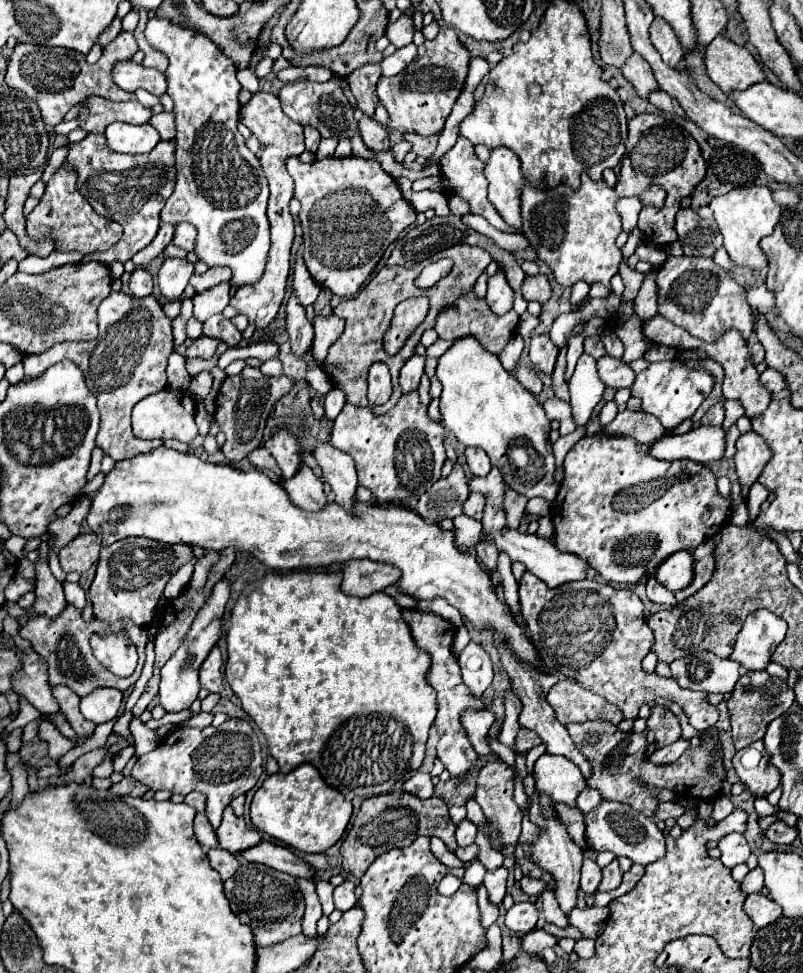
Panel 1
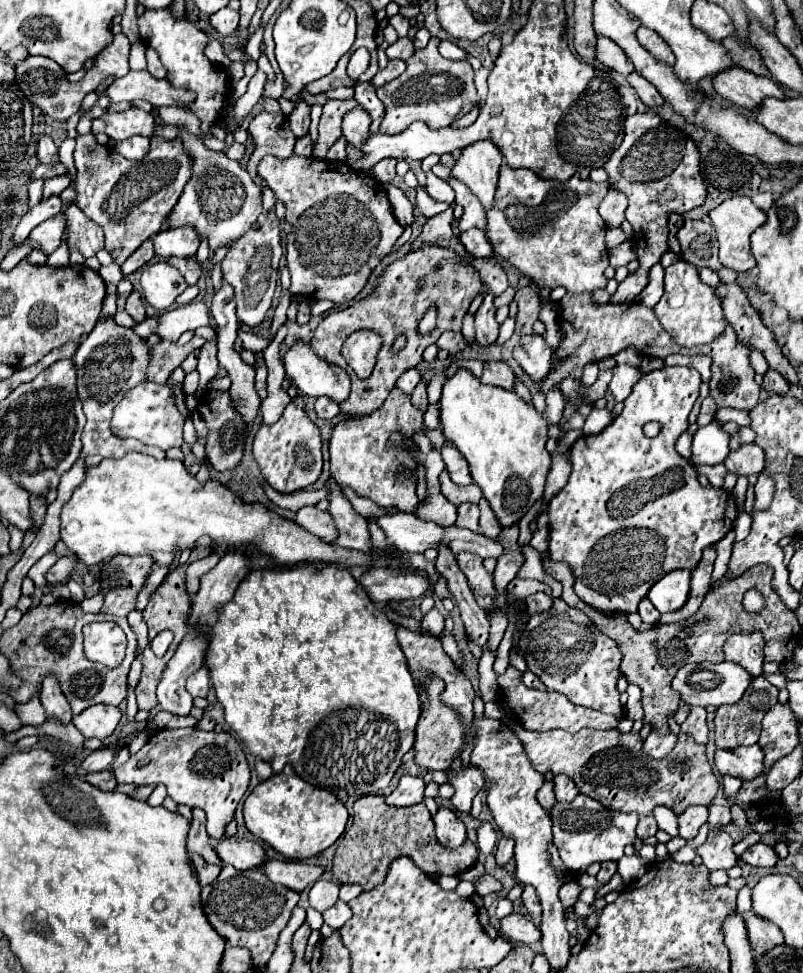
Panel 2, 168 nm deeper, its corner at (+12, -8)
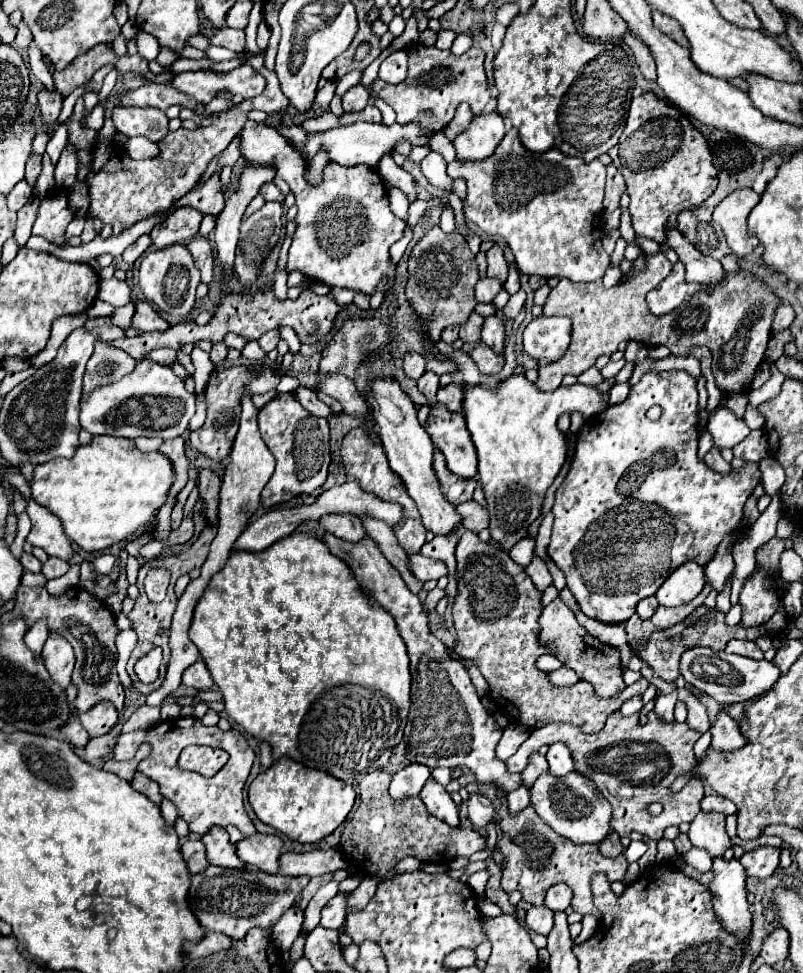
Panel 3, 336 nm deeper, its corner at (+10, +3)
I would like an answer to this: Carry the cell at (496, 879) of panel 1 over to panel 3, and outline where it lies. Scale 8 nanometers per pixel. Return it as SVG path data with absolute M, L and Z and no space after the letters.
M523 783L521 789L517 789L517 791L513 789L513 791L509 793L509 811L511 811L511 809L515 809L515 811L519 809L519 811L521 811L521 809L525 809L527 805L529 805L529 787Z

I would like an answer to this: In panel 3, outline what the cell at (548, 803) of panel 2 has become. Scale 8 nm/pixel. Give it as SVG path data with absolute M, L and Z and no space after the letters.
M533 753L533 755L531 755L531 761L527 763L527 769L523 769L523 771L521 771L523 783L527 783L527 787L529 787L529 785L533 785L533 783L535 783L535 779L537 779L543 771L547 771L547 769L549 769L549 765L547 765L545 757L541 757L539 753Z

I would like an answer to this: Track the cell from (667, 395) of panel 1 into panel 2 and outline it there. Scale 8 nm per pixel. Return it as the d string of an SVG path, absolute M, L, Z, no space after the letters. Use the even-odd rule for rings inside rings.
M663 366L661 370L653 370L649 374L643 374L641 380L633 386L633 392L627 396L627 400L623 402L625 408L623 412L601 432L595 436L581 436L571 448L569 448L569 464L571 464L571 476L567 480L567 484L559 490L559 494L555 494L549 502L549 556L551 560L563 560L571 566L577 582L575 582L575 592L581 600L585 600L587 604L591 604L593 608L605 612L605 614L615 614L615 612L637 612L637 604L647 596L647 592L651 590L651 586L661 580L667 572L677 570L677 568L687 568L693 570L701 558L701 552L705 546L713 546L717 540L721 540L731 528L733 522L737 518L737 506L735 506L735 498L733 494L725 492L725 490L715 490L713 486L703 488L697 480L697 470L695 466L685 460L681 454L675 452L675 440L681 432L687 430L687 416L693 410L695 400L699 398L699 386L701 386L701 376L695 368L683 368L683 366ZM647 422L659 422L661 424L661 432L655 438L647 438L643 434L643 426Z

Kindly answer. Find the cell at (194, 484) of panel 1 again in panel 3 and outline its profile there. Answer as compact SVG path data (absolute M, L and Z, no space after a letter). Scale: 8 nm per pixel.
M91 437L89 445L79 445L71 459L35 465L29 487L31 497L61 519L75 545L83 551L105 551L143 529L157 515L173 477L169 459L159 451L141 453L131 439Z

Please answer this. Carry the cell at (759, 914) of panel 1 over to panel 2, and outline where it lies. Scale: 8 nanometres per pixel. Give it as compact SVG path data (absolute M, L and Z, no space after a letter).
M755 912L745 914L745 924L747 924L747 938L755 956L761 956L769 948L783 944L783 934L779 932L779 928L769 920L761 920L761 916L757 916Z

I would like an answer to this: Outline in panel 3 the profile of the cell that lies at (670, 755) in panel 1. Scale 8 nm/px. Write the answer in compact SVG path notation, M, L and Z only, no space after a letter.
M673 689L671 693L659 693L655 699L655 713L663 721L675 721L675 717L673 717L675 703L677 703L677 689Z

